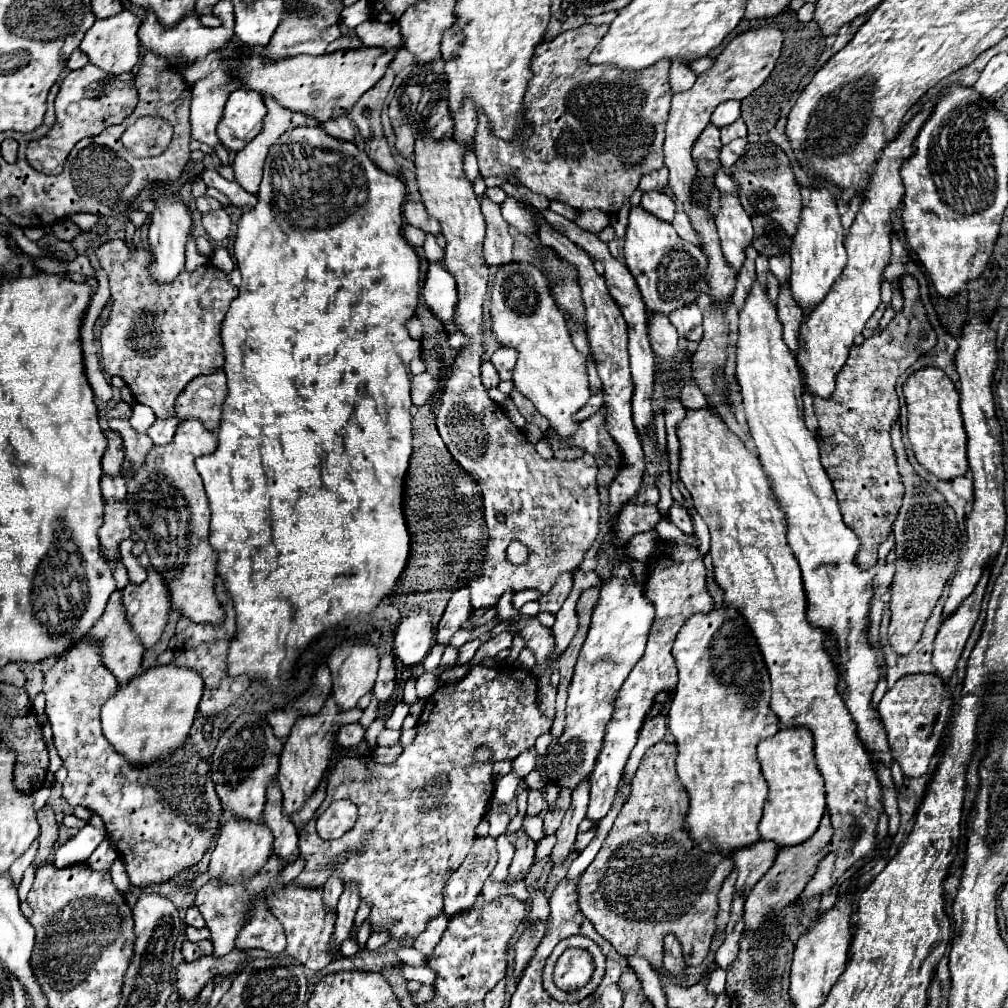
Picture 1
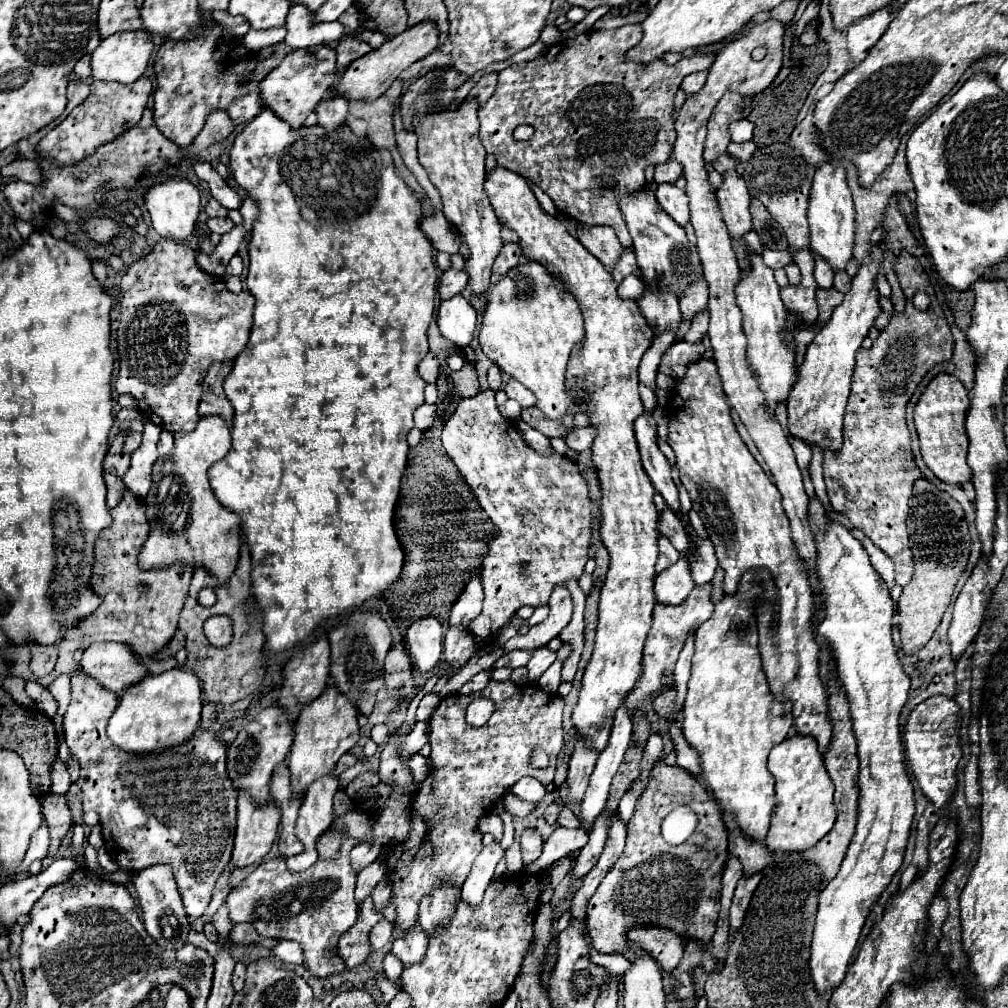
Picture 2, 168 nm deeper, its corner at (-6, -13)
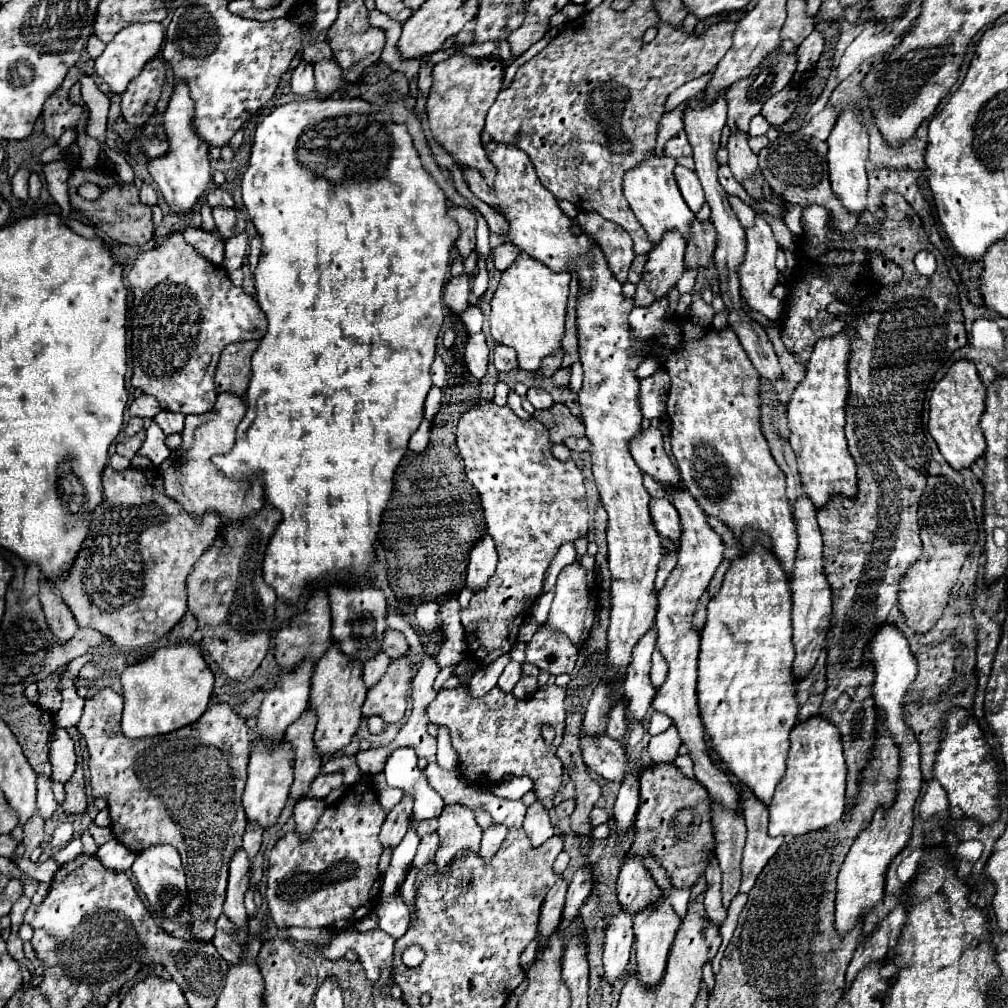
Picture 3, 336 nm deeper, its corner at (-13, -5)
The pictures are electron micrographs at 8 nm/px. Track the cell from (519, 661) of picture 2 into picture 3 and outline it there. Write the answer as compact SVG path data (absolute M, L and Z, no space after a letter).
M540 627L534 633L532 643L526 645L526 661L550 675L570 673L576 665L576 659L578 649L570 643L570 639L562 635L562 631L548 627Z

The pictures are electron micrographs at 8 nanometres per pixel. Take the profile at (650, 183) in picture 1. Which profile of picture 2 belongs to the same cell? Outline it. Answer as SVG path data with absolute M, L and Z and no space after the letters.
M667 161L659 167L655 167L655 185L663 183L675 183L681 177L681 165L677 161Z

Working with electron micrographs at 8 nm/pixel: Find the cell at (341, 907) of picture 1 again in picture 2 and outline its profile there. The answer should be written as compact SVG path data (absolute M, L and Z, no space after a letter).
M381 855L375 863L371 863L365 869L359 871L359 875L357 875L357 887L355 887L355 903L357 905L361 905L371 895L375 885L385 877L383 863L385 861L383 861L383 855Z

